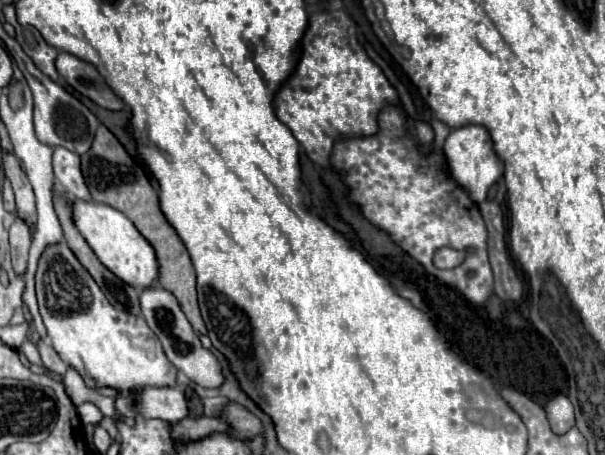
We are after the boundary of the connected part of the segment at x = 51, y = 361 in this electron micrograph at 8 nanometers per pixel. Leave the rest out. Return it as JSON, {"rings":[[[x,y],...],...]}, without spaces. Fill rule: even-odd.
{"rings":[[[40,341],[38,351],[40,351],[40,355],[42,355],[42,363],[44,363],[48,369],[58,371],[58,373],[64,373],[64,371],[68,369],[68,365],[66,365],[62,359],[58,359],[56,351],[54,351],[50,345],[46,345],[46,343],[42,343],[42,341]]]}

